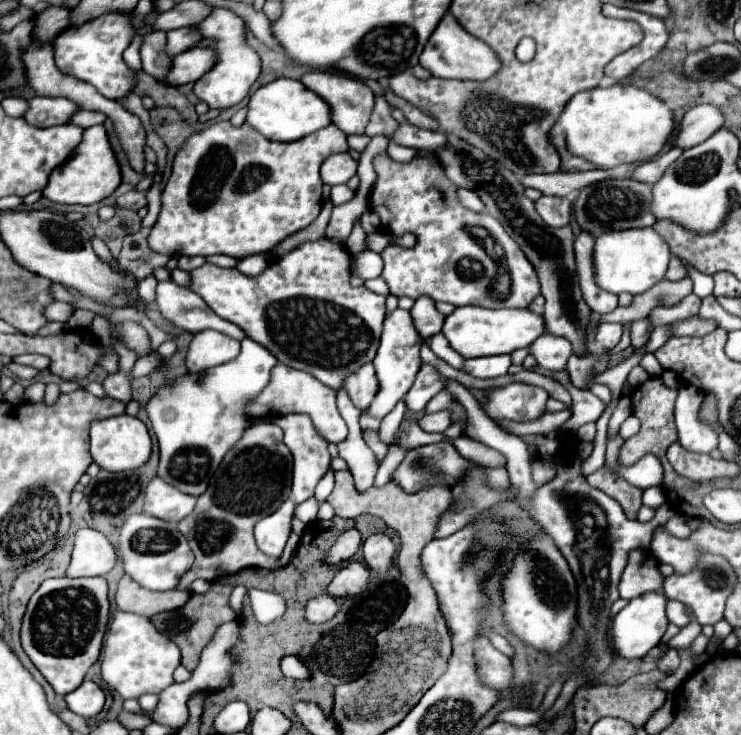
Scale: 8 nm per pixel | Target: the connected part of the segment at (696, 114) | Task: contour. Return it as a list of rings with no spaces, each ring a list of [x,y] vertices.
[[[709,104],[695,106],[695,108],[687,110],[685,116],[681,118],[679,132],[673,140],[673,146],[681,148],[681,150],[697,146],[703,140],[707,140],[721,126],[723,126],[723,118],[715,106],[709,106]]]

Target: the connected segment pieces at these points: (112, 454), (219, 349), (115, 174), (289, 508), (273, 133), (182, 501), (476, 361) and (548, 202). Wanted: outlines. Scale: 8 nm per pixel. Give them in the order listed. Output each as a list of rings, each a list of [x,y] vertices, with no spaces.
[[[129,414],[113,416],[105,420],[95,420],[91,424],[91,456],[93,460],[109,472],[125,472],[125,470],[137,470],[149,462],[153,452],[153,442],[147,426]]]
[[[203,330],[195,334],[195,338],[189,344],[187,350],[187,372],[199,374],[207,368],[231,362],[239,356],[239,342],[215,332],[215,330]]]
[[[97,124],[97,126],[85,128],[81,144],[67,158],[65,166],[59,166],[51,172],[49,184],[43,188],[43,196],[59,204],[97,204],[109,194],[113,194],[119,182],[121,182],[121,172],[119,172],[115,154],[109,146],[107,132],[101,124]]]
[[[287,500],[277,512],[273,512],[271,516],[267,516],[255,524],[255,540],[263,554],[267,554],[271,558],[281,556],[285,542],[291,534],[293,510],[295,510],[295,504],[291,500]]]
[[[279,78],[261,86],[251,96],[247,104],[245,122],[269,140],[289,142],[289,140],[299,140],[311,132],[325,128],[331,122],[331,118],[329,118],[329,106],[315,92],[307,90],[299,80]]]
[[[153,478],[145,488],[145,506],[143,512],[155,518],[161,518],[165,522],[177,524],[185,516],[193,512],[197,498],[189,494],[181,494],[177,488],[169,486],[167,482],[161,482],[161,478]]]
[[[493,356],[493,358],[471,358],[463,362],[463,370],[475,378],[499,378],[507,374],[511,366],[509,356]]]
[[[541,196],[537,202],[537,212],[543,222],[551,228],[563,228],[571,222],[571,202],[561,196]]]

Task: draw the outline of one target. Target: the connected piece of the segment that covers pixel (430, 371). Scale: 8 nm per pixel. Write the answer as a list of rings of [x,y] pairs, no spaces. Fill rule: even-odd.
[[[423,364],[411,390],[405,396],[405,406],[409,412],[421,412],[425,410],[427,402],[445,388],[445,376],[441,376],[433,366]]]

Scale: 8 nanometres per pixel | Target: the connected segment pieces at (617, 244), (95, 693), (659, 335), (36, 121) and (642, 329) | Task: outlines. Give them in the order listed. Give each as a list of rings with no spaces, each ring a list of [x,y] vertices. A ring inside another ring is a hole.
[[[631,228],[631,230],[609,230],[595,238],[593,246],[593,270],[595,284],[611,294],[641,294],[663,280],[671,250],[665,240],[653,228]]]
[[[85,680],[77,690],[69,692],[65,696],[65,702],[67,702],[67,708],[71,712],[75,712],[75,714],[79,714],[83,718],[93,718],[103,710],[105,694],[95,682]]]
[[[659,326],[659,328],[655,328],[653,334],[651,334],[651,342],[647,344],[645,352],[655,352],[655,350],[661,348],[661,346],[665,344],[665,340],[669,340],[669,338],[671,338],[671,336],[669,336],[669,328],[667,328],[667,326]]]
[[[33,96],[27,98],[27,112],[25,112],[25,120],[31,126],[37,128],[49,128],[55,124],[65,124],[69,122],[69,114],[73,114],[77,110],[77,106],[73,106],[69,100],[65,98],[41,98],[41,96]]]
[[[645,318],[645,320],[635,320],[633,326],[631,326],[631,346],[633,346],[633,348],[643,346],[643,344],[649,340],[651,330],[653,330],[653,326],[651,326],[651,320],[649,320],[649,318]]]

